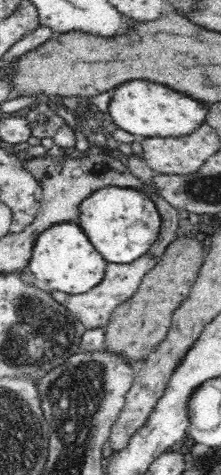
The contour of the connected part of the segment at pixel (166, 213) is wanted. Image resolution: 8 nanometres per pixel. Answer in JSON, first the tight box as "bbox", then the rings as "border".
{"bbox":[141,186,179,256],"border":[[[143,186],[141,191],[145,192],[145,194],[157,204],[157,209],[162,218],[157,242],[155,242],[149,250],[151,256],[161,256],[167,249],[167,246],[169,246],[169,244],[176,238],[175,231],[179,219],[177,215],[178,210],[173,208],[168,202],[165,202],[165,200],[155,192],[155,188],[147,188],[147,186]]]}

